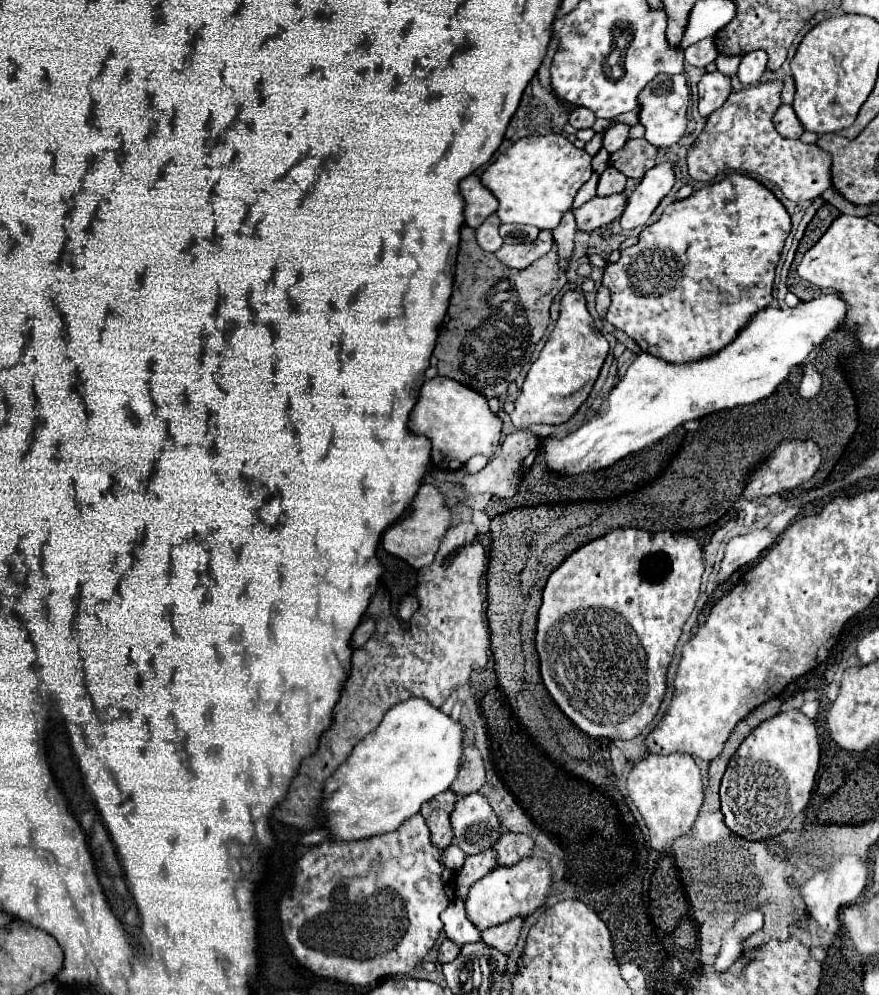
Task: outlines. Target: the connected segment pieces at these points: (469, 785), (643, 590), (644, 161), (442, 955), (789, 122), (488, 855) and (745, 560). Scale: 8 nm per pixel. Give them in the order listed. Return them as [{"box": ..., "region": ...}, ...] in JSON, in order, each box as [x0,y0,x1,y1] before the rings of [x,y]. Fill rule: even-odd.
[{"box":[451,740,485,796],"region":[[[465,740],[465,754],[463,754],[463,766],[459,770],[459,776],[451,784],[451,790],[459,796],[467,796],[471,792],[479,792],[479,788],[485,784],[485,766],[483,758],[475,744],[467,744]]]},{"box":[537,528,703,740],"region":[[[619,528],[575,550],[547,580],[537,620],[541,678],[551,698],[591,738],[629,740],[655,718],[667,692],[667,670],[681,628],[695,608],[703,576],[703,550],[693,536]]]},{"box":[609,138,657,178],"region":[[[645,138],[627,140],[625,146],[611,154],[609,164],[623,172],[627,178],[643,178],[643,174],[655,166],[657,148],[651,146]]]},{"box":[439,940,459,964],"region":[[[443,940],[441,942],[441,948],[439,948],[439,962],[445,964],[445,962],[451,962],[457,954],[459,954],[459,946],[455,946],[455,942],[451,940]]]},{"box":[773,104,805,138],"region":[[[781,104],[773,116],[773,124],[775,124],[775,130],[783,136],[783,138],[799,138],[805,128],[801,126],[801,122],[797,120],[793,108],[789,104]]]},{"box":[456,850,499,900],"region":[[[493,850],[481,852],[477,856],[467,856],[465,864],[456,878],[456,896],[465,900],[469,889],[479,878],[483,878],[491,868],[497,868],[499,862]]]},{"box":[719,530,775,584],"region":[[[753,530],[745,536],[737,536],[727,544],[725,550],[725,558],[721,562],[721,570],[719,570],[719,584],[723,584],[737,568],[741,568],[743,564],[749,564],[751,560],[755,560],[765,548],[769,548],[775,542],[775,534],[767,532],[767,530]]]}]

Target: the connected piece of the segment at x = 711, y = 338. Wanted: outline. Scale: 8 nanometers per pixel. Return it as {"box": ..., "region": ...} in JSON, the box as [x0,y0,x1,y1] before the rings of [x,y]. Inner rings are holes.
{"box":[603,174,789,364],"region":[[[729,174],[721,182],[669,204],[661,220],[647,226],[639,242],[625,248],[621,258],[605,268],[603,286],[611,292],[605,320],[631,336],[643,352],[673,364],[691,364],[713,356],[729,346],[759,310],[771,304],[773,270],[789,232],[787,210],[765,186],[749,176]]]}

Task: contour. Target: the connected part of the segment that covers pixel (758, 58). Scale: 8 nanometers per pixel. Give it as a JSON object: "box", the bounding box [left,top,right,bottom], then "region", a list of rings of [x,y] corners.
{"box":[737,50,767,86],"region":[[[753,50],[751,54],[747,54],[747,56],[741,58],[737,76],[739,76],[741,84],[751,86],[751,84],[757,84],[761,80],[765,68],[767,68],[767,52]]]}

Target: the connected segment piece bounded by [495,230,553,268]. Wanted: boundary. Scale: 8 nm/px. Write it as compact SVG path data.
M543 230L539 234L537 242L533 242L533 244L515 244L515 246L503 244L495 252L495 256L499 258L499 262L503 262L509 268L527 268L531 262L535 262L537 258L545 256L551 250L551 242L553 242L551 232Z

